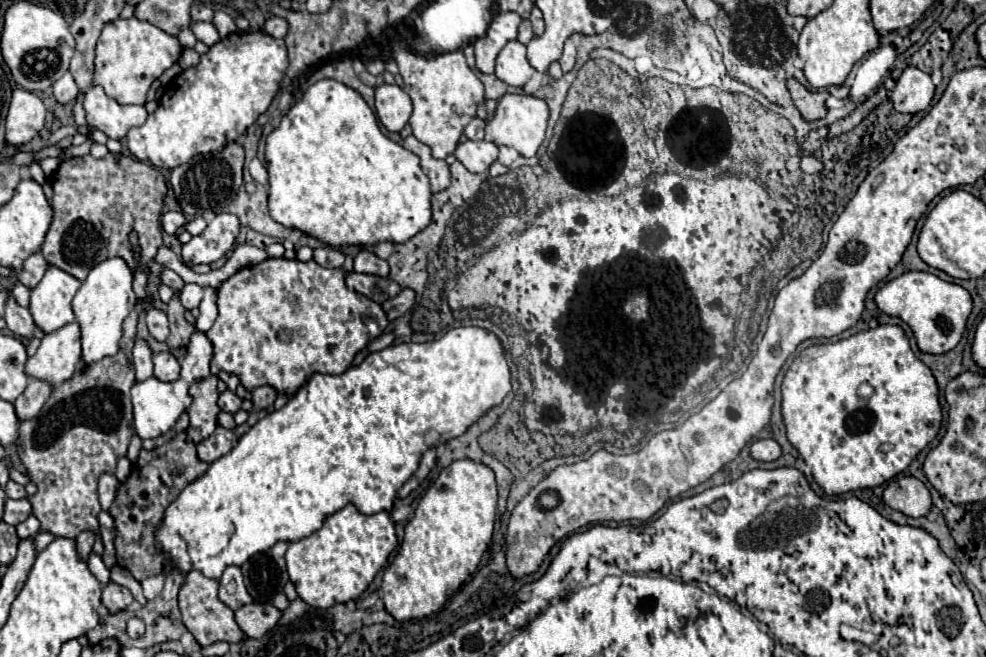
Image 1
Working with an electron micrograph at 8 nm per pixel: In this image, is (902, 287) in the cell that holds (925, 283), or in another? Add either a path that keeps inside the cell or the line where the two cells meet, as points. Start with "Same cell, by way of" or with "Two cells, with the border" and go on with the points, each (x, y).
Same cell, by way of (921, 275), (908, 279)

